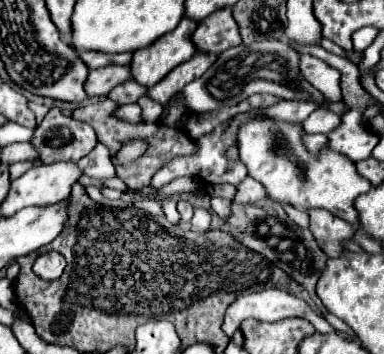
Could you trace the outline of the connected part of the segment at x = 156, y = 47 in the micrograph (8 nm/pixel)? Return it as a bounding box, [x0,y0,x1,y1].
[130,17,198,87]

